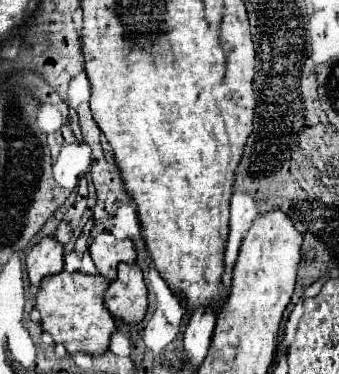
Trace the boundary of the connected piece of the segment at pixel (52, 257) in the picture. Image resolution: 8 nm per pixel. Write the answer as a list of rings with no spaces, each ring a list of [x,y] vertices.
[[[53,236],[41,238],[27,254],[27,270],[29,270],[29,280],[33,286],[39,286],[39,282],[45,276],[61,272],[63,246]]]

